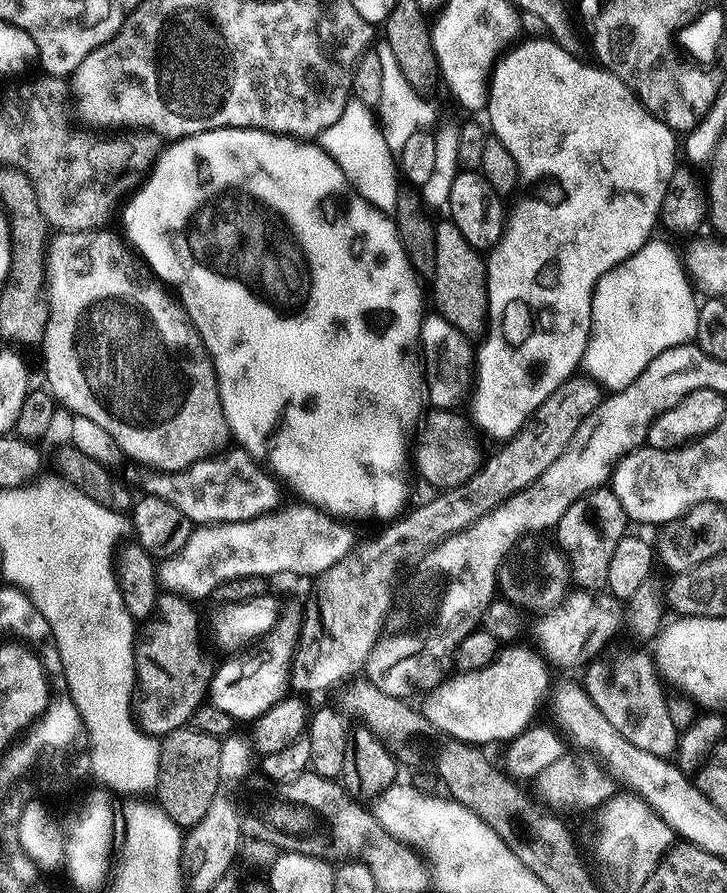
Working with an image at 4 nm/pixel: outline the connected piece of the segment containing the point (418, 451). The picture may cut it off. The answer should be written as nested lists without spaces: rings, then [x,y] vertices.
[[[432,408],[431,411],[423,417],[422,427],[415,437],[415,471],[417,468],[417,470],[420,471],[421,478],[424,479],[426,483],[433,484],[436,490],[457,488],[462,482],[469,480],[481,466],[481,437],[478,435],[473,421],[469,419],[465,413],[464,416],[460,413],[460,410]]]

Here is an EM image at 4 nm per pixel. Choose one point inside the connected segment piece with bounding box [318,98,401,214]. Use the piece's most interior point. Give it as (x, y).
(356, 141)

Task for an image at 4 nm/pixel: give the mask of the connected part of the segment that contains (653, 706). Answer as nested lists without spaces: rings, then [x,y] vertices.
[[[645,651],[624,652],[609,660],[596,660],[585,670],[582,683],[594,706],[602,710],[610,726],[614,726],[626,742],[634,742],[634,746],[638,746],[638,750],[646,750],[646,754],[675,757],[678,733],[674,722],[670,722],[668,700],[654,671],[651,655]]]

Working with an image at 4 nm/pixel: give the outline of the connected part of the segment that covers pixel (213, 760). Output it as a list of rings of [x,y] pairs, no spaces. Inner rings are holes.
[[[185,726],[167,732],[160,740],[160,761],[158,762],[158,782],[154,793],[155,803],[171,820],[187,830],[206,814],[210,802],[221,791],[222,781],[218,770],[220,740],[202,730]]]

